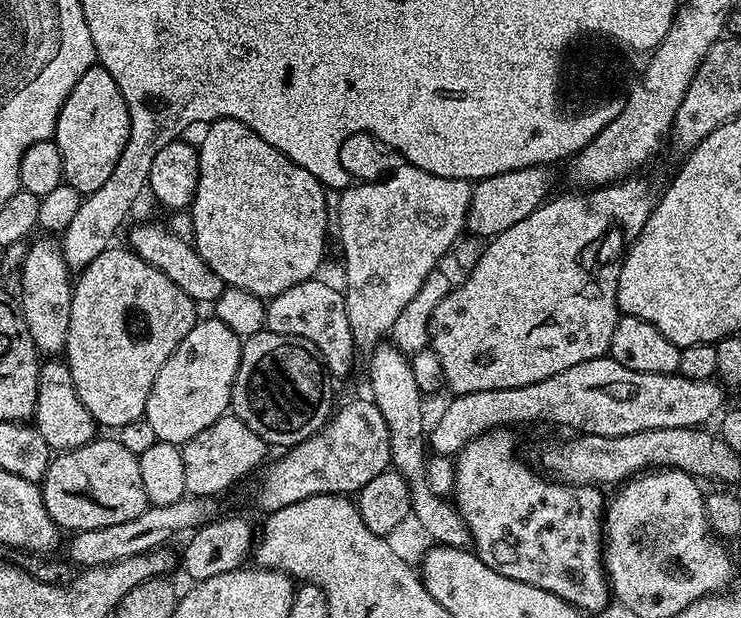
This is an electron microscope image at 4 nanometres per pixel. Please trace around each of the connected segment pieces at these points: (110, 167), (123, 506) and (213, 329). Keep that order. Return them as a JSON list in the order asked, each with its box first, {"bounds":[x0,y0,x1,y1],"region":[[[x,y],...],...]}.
[{"bounds":[55,66,130,194],"region":[[[93,66],[82,74],[70,92],[56,123],[55,142],[62,154],[64,184],[79,194],[98,190],[110,178],[130,134],[130,114],[118,82],[105,68]]]},{"bounds":[42,438,150,534],"region":[[[97,438],[78,446],[69,452],[53,455],[48,464],[48,472],[42,481],[44,505],[56,527],[68,534],[98,530],[102,526],[114,526],[117,522],[130,522],[130,518],[138,518],[142,510],[150,507],[146,498],[146,490],[142,490],[142,470],[138,470],[140,457],[130,454],[122,442],[114,438]]]},{"bounds":[143,318,241,446],"region":[[[215,318],[197,319],[196,325],[178,342],[174,354],[166,358],[166,366],[158,370],[150,398],[144,407],[143,419],[154,426],[157,440],[183,446],[194,434],[206,430],[210,422],[229,411],[232,403],[232,387],[240,365],[241,337]]]}]

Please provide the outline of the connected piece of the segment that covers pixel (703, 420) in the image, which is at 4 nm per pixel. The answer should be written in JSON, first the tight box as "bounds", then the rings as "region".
{"bounds":[430,354,725,457],"region":[[[605,354],[578,362],[578,366],[562,370],[562,374],[550,374],[550,378],[530,386],[453,395],[440,416],[440,425],[432,432],[430,448],[435,455],[455,457],[466,442],[484,432],[532,424],[535,420],[540,424],[569,424],[585,436],[625,436],[655,428],[698,428],[707,425],[707,420],[725,407],[723,391],[712,378],[691,380],[679,374],[642,374],[626,370],[622,362],[614,362]]]}

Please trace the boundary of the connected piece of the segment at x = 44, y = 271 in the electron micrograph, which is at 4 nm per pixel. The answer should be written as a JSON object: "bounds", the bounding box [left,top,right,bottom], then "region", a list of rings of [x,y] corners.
{"bounds":[18,240,74,354],"region":[[[36,240],[33,244],[29,243],[18,271],[20,271],[18,296],[20,300],[24,299],[22,313],[30,337],[36,343],[37,351],[40,354],[63,353],[68,347],[70,334],[70,302],[74,280],[64,261],[61,245],[57,241],[55,244],[52,240]]]}

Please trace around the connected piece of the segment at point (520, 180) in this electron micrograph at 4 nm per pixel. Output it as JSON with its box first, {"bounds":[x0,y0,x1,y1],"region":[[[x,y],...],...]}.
{"bounds":[467,166,552,238],"region":[[[548,166],[523,168],[475,181],[468,207],[467,231],[473,236],[491,238],[502,234],[502,230],[510,230],[510,226],[522,222],[522,218],[534,214],[534,210],[549,199],[552,171]]]}

